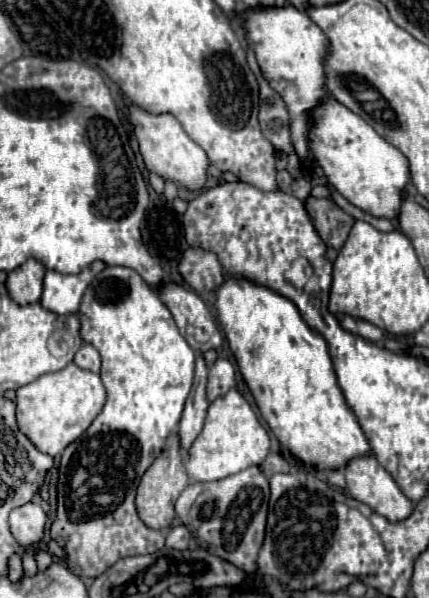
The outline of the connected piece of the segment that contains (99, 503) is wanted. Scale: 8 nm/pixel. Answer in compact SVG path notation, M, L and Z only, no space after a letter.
M107 266L105 270L101 270L95 280L87 286L85 294L83 294L83 300L81 300L81 308L77 312L79 320L81 320L81 338L95 346L97 352L101 354L101 380L103 380L103 386L107 390L107 402L101 410L101 414L93 420L93 424L85 430L85 434L69 444L63 454L61 454L61 460L59 460L59 466L57 466L57 512L55 512L55 520L49 528L49 534L51 538L67 552L67 568L77 574L79 578L95 578L99 574L103 574L109 566L113 566L119 558L125 558L125 556L137 556L137 554L151 554L151 552L157 552L159 548L165 546L165 538L159 530L153 530L149 526L145 526L139 516L137 516L137 510L135 510L135 490L139 486L139 480L141 476L145 474L145 470L153 464L153 460L165 450L165 444L167 444L167 436L169 432L175 432L177 426L179 426L179 418L181 418L181 412L183 412L183 404L189 396L189 390L191 390L191 384L193 384L193 368L195 368L195 352L191 350L191 346L185 342L185 338L181 336L171 312L167 310L167 306L159 300L157 292L151 290L149 284L143 282L143 278L131 270L131 268L125 268L125 266Z

